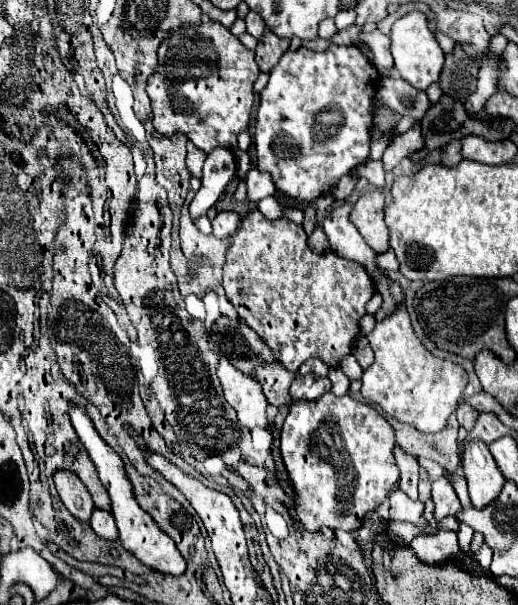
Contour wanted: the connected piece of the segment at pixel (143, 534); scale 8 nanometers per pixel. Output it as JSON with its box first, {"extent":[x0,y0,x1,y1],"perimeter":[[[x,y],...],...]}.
{"extent":[70,403,186,575],"perimeter":[[[70,403],[70,419],[72,419],[72,425],[82,441],[82,445],[86,447],[92,463],[96,465],[96,471],[98,471],[98,477],[102,481],[102,485],[106,487],[108,495],[110,495],[110,501],[112,501],[112,515],[116,519],[116,527],[120,531],[120,543],[126,551],[130,551],[132,555],[136,555],[144,565],[160,571],[160,573],[168,573],[168,575],[182,575],[182,571],[186,569],[186,561],[184,557],[180,555],[180,551],[176,549],[176,543],[156,525],[156,521],[146,515],[146,511],[138,505],[136,497],[134,497],[134,489],[132,489],[132,483],[126,475],[126,469],[124,469],[124,461],[122,457],[110,447],[106,445],[106,441],[98,435],[86,407],[82,405],[76,405],[76,403]]]}

